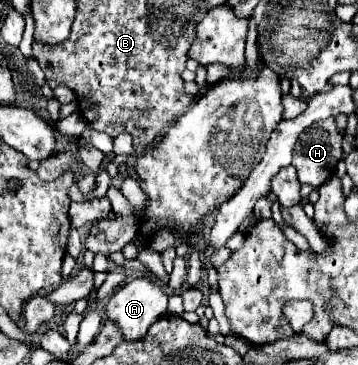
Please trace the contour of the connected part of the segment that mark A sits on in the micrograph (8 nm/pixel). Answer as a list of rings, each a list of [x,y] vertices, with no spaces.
[[[136,277],[110,297],[104,311],[106,311],[106,321],[114,323],[126,341],[136,341],[144,339],[148,327],[166,315],[166,305],[168,305],[168,295],[162,291],[158,283],[146,277]]]

